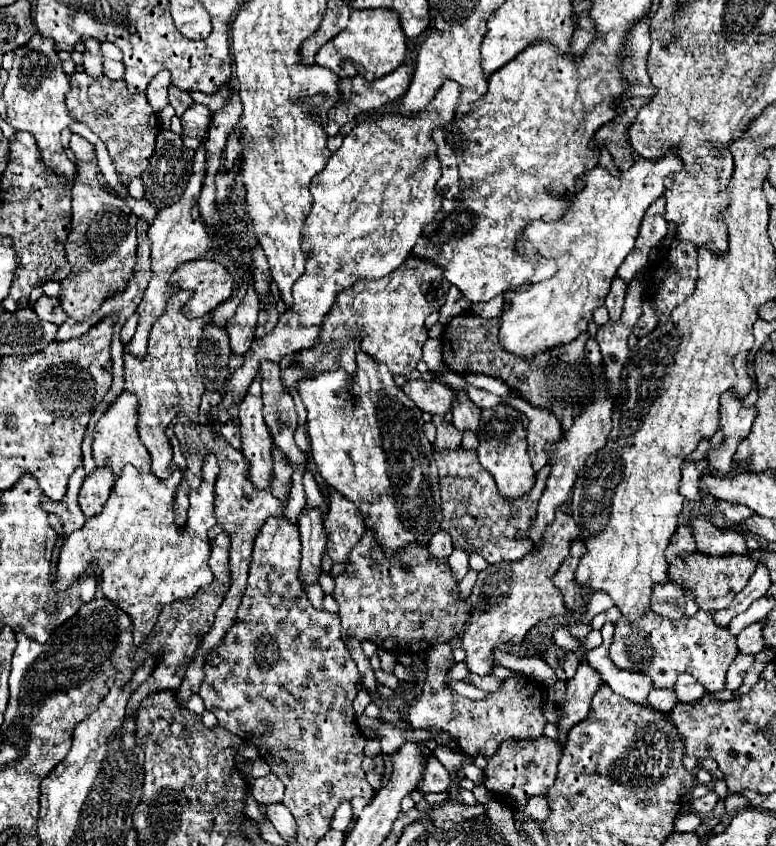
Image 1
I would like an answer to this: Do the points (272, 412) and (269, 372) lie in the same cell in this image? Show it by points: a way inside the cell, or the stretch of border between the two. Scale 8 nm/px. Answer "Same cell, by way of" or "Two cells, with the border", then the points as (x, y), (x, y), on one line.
Same cell, by way of (273, 392)

